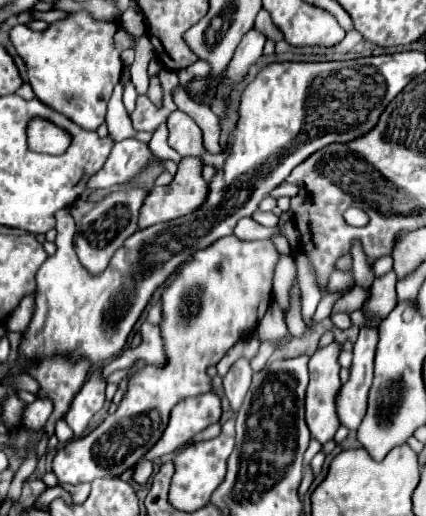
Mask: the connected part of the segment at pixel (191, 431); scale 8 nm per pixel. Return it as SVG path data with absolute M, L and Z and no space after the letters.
M208 391L198 397L190 397L178 403L172 409L170 423L158 443L146 453L148 461L154 461L162 455L170 455L184 447L196 433L206 429L220 419L220 397L214 391Z

